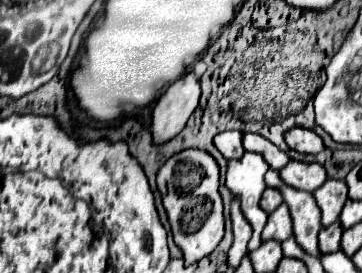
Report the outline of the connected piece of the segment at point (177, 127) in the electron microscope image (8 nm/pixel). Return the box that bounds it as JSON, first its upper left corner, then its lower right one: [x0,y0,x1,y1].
[152,71,200,143]

